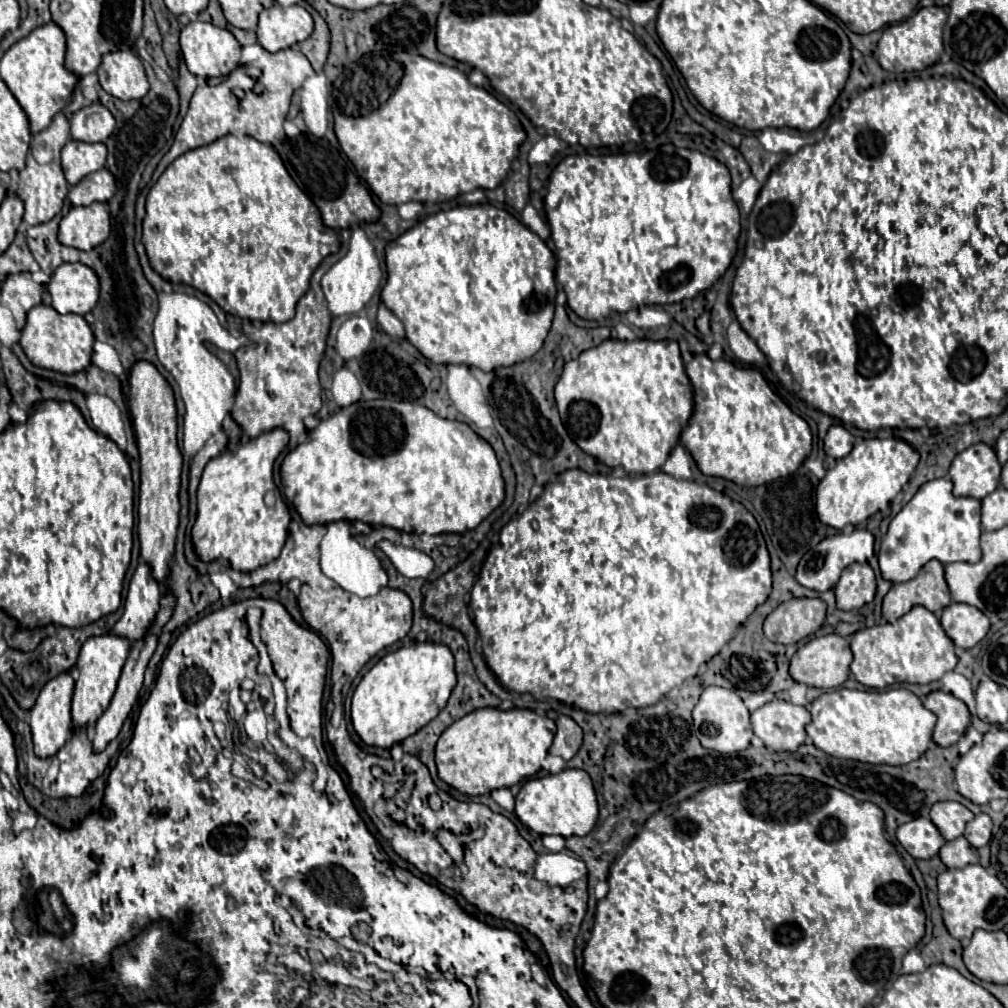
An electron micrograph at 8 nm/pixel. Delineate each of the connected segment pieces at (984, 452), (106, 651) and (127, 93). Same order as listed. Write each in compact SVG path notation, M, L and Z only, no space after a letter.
M976 443L958 453L950 465L954 495L984 499L998 487L1000 463L992 447Z
M104 635L104 637L90 637L78 655L78 679L74 685L74 695L72 695L72 725L74 727L86 727L88 723L96 723L98 717L106 711L110 705L110 699L116 691L116 683L120 677L120 671L126 663L130 651L130 641L122 637Z
M132 51L102 55L96 73L102 89L122 101L142 99L148 93L146 71L142 69L142 61Z

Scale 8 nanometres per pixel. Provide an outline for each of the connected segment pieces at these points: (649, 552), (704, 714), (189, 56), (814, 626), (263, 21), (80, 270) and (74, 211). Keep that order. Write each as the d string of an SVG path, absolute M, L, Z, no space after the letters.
M566 469L554 483L544 485L544 493L528 505L514 521L502 527L500 541L488 553L480 575L470 593L470 611L478 627L482 653L490 669L504 689L534 695L534 699L556 699L588 713L616 713L626 707L648 707L658 703L670 689L694 677L698 667L712 659L732 637L734 631L762 605L772 590L770 555L764 537L752 513L728 495L714 491L696 481L674 479L664 471L650 475L628 475L616 479L612 475L590 475L582 469Z
M716 685L706 687L704 693L700 695L698 705L692 711L692 719L694 719L694 733L700 739L702 747L714 749L718 753L742 751L750 745L750 739L754 735L750 727L750 713L744 701L732 689L724 689Z
M190 21L186 27L182 27L180 49L182 49L184 63L188 65L188 71L192 75L200 75L206 79L208 77L226 77L240 63L240 43L236 41L236 37L226 29L220 29L212 23L204 23L204 21Z
M790 599L778 605L764 621L764 635L782 645L798 643L816 633L826 617L826 603L822 599Z
M272 5L270 9L260 13L256 35L258 35L258 43L266 51L274 53L308 39L312 29L314 29L312 17L304 7Z
M62 263L54 269L46 291L52 297L52 307L58 313L86 315L98 301L98 277L82 263Z
M92 203L88 207L72 207L60 221L58 241L80 251L90 251L110 233L110 215L104 203Z

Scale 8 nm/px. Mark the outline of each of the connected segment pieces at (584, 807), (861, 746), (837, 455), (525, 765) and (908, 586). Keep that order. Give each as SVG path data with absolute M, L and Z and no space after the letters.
M564 769L558 775L546 775L540 779L530 779L522 785L516 795L516 815L518 819L538 835L588 835L598 819L598 801L592 787L592 779L582 769Z
M838 687L822 693L810 703L812 723L806 733L818 749L832 757L854 759L862 763L906 765L924 755L932 741L936 715L908 689L858 691Z
M832 425L824 437L824 451L834 459L842 459L852 451L852 443L854 437L842 425Z
M476 709L462 719L454 721L438 739L436 743L436 767L438 767L438 777L448 783L450 787L458 789L464 795L484 795L500 787L512 787L520 783L526 777L536 775L542 769L542 761L548 755L548 749L552 745L554 733L548 729L554 727L554 723L548 717L540 717L538 713L530 709Z
M932 559L920 569L914 579L892 585L884 597L882 615L888 623L896 623L914 605L922 605L934 615L940 615L950 601L952 599L944 581L944 565Z

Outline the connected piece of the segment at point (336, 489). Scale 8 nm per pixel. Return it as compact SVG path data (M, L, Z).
M376 399L376 403L374 401L372 403L370 401L358 401L358 403L354 403L346 409L340 409L330 419L320 421L320 425L316 429L308 431L308 439L284 457L284 461L280 465L280 477L282 477L286 497L294 503L298 515L302 517L302 521L306 525L332 523L332 521L340 521L340 519L348 519L348 521L356 519L356 521L364 521L368 525L394 527L398 531L406 531L406 533L412 533L412 531L414 533L428 533L428 535L464 533L464 531L470 531L470 529L478 527L480 521L486 519L504 499L504 479L502 479L502 473L500 473L498 459L494 455L494 449L480 435L476 435L466 423L442 419L434 411L430 411L422 405L408 403L408 401L388 401L388 399Z

